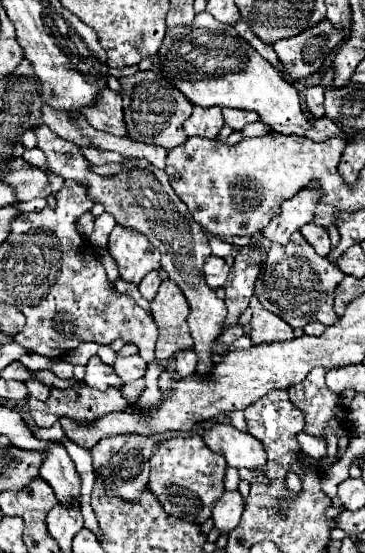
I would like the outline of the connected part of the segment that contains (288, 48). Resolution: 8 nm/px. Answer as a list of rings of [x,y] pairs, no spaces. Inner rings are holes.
[[[327,18],[315,24],[313,28],[303,30],[297,36],[279,40],[273,44],[283,66],[287,66],[287,80],[303,80],[309,74],[317,72],[323,60],[329,56],[331,50],[337,48],[345,30],[333,26]]]

